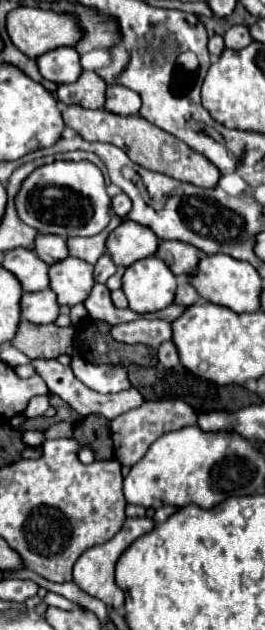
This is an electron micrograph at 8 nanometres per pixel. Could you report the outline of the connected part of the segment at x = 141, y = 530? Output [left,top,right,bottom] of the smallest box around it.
[74,518,156,610]

